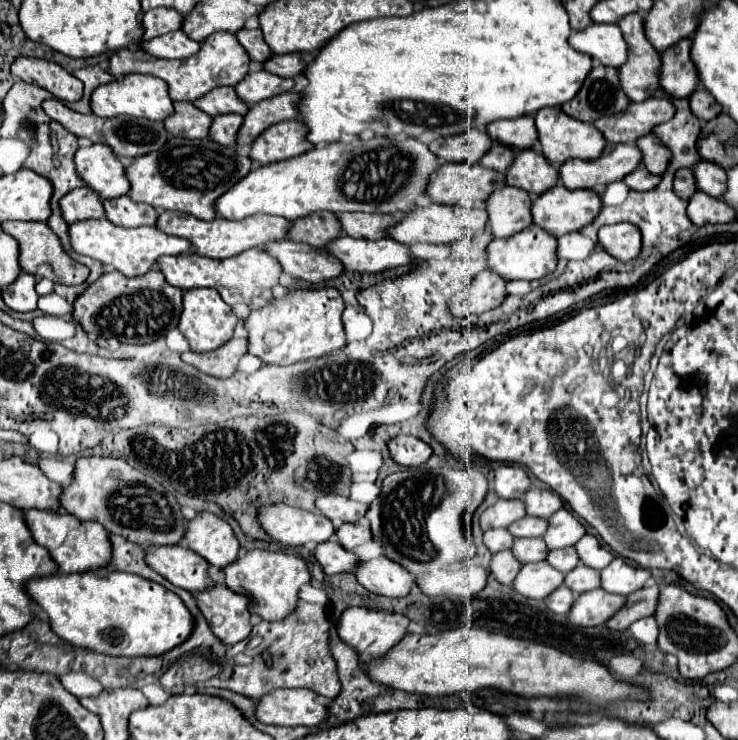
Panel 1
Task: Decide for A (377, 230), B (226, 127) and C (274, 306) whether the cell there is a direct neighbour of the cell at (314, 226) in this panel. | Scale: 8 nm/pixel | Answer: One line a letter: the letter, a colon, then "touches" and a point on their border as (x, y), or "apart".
A: touches (339, 223)
B: apart
C: apart

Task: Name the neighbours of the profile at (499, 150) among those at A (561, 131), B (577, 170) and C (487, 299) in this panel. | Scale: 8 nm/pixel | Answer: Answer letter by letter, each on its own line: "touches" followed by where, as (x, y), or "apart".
A: apart
B: apart
C: apart

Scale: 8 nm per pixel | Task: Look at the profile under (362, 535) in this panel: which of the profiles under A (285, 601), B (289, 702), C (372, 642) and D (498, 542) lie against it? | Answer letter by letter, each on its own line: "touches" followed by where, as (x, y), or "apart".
A: apart
B: apart
C: apart
D: apart

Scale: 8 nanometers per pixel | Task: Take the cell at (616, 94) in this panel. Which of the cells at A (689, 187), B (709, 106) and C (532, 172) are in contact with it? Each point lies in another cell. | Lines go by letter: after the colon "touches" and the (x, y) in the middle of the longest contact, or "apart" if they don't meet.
A: apart
B: apart
C: apart

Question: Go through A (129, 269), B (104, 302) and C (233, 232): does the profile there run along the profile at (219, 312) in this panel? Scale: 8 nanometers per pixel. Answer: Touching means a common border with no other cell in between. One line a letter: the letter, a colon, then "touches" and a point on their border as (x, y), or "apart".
A: apart
B: touches (182, 307)
C: apart

